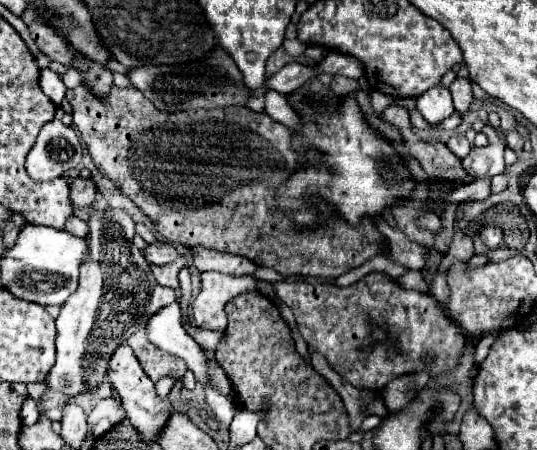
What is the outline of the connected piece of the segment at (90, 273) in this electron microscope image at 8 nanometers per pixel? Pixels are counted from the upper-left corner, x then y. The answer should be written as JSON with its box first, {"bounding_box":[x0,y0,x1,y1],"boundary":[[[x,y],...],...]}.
{"bounding_box":[45,210,177,396],"boundary":[[[121,210],[93,212],[93,216],[89,218],[89,228],[91,234],[87,236],[87,240],[91,256],[81,266],[77,292],[61,306],[61,314],[57,318],[57,362],[45,380],[47,390],[61,392],[65,396],[77,396],[91,392],[91,388],[97,388],[107,376],[107,360],[111,360],[111,352],[115,352],[119,344],[127,344],[127,340],[137,330],[147,326],[147,320],[159,308],[175,302],[177,298],[177,292],[173,288],[163,288],[155,282],[143,254],[133,246],[135,224],[127,212]]]}

